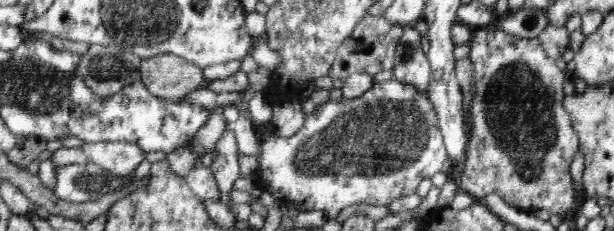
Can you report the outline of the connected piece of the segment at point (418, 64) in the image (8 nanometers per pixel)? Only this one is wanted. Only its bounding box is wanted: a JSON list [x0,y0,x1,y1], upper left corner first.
[393,25,432,92]

